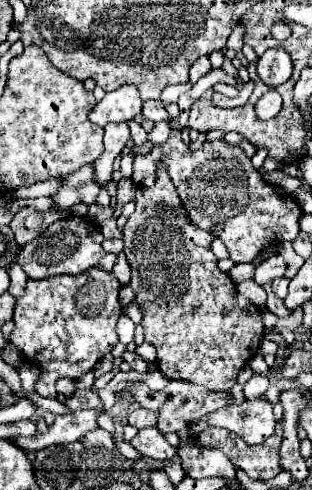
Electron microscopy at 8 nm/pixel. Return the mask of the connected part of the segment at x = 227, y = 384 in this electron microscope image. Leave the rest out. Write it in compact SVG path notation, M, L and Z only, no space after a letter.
M159 161L157 163L157 181L155 181L155 185L153 187L149 187L149 189L139 189L137 191L137 195L135 195L135 203L137 203L137 209L135 209L135 213L127 219L127 223L125 223L125 229L123 229L123 239L125 239L125 255L127 255L127 259L129 259L129 265L131 265L131 285L133 285L133 289L135 289L135 299L141 303L141 309L143 309L143 321L141 321L141 325L143 325L143 329L145 329L145 341L149 341L149 343L153 343L155 345L155 349L157 349L157 367L169 377L169 379L183 379L183 381L191 381L191 383L195 383L195 385L203 385L203 387L207 387L207 389L213 389L213 391L225 391L225 389L231 389L233 385L235 385L235 377L237 377L237 373L239 373L239 369L241 367L245 367L247 365L247 361L257 353L257 349L259 349L259 343L261 343L261 339L263 339L263 331L265 331L265 327L263 327L263 321L261 321L261 313L259 313L259 309L249 301L249 299L245 299L237 289L235 289L235 283L231 281L231 277L227 275L227 273L223 273L223 271L219 271L217 269L217 257L211 253L211 249L209 249L209 245L211 245L211 241L215 239L213 237L213 233L211 231L203 231L203 229L199 229L199 227L195 227L195 225L191 225L189 221L187 221L187 213L185 213L185 209L183 209L183 205L181 205L181 201L179 201L179 197L177 197L177 193L175 193L175 187L173 187L173 181L171 181L171 177L169 177L169 173L167 173L167 165L163 163L163 161Z

